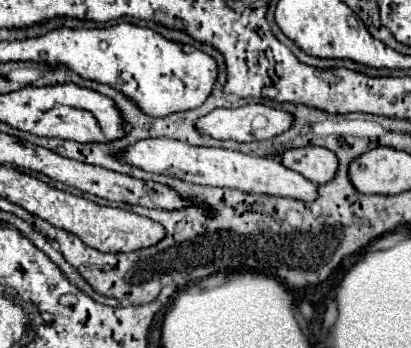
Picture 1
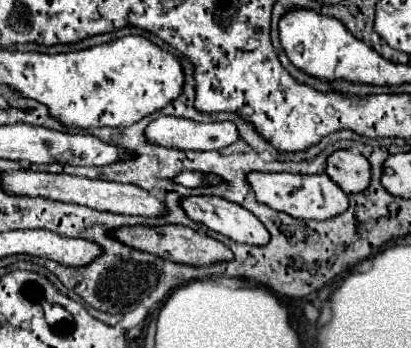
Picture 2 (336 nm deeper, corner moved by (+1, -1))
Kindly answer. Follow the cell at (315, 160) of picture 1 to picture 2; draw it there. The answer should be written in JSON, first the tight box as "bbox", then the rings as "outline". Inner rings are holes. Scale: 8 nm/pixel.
{"bbox":[325,149,371,195],"outline":[[[341,149],[341,151],[335,151],[329,155],[325,173],[347,195],[351,195],[351,193],[361,193],[369,185],[371,165],[363,155]]]}

